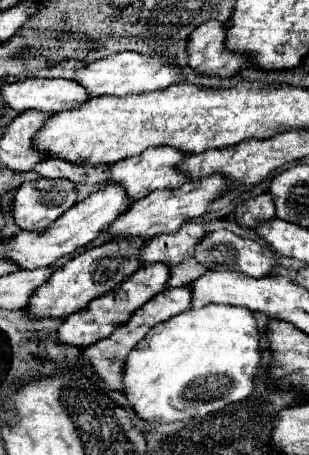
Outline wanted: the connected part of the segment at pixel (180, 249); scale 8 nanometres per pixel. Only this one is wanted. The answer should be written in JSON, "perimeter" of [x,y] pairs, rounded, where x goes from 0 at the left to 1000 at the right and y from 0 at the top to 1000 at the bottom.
{"perimeter":[[[602,488],[570,514],[485,527],[460,554],[460,576],[531,576],[537,585],[570,585],[589,571],[628,563],[634,532],[647,532],[660,519],[667,501],[654,488]]]}

